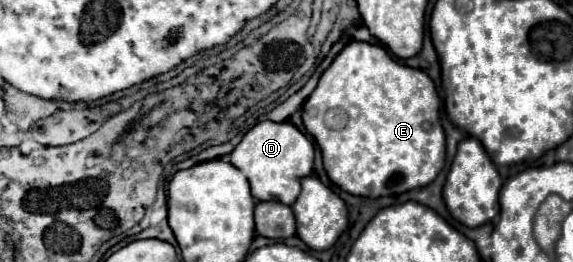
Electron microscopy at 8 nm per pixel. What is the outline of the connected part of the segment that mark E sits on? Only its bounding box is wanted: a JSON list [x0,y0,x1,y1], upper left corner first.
[303,41,445,195]

